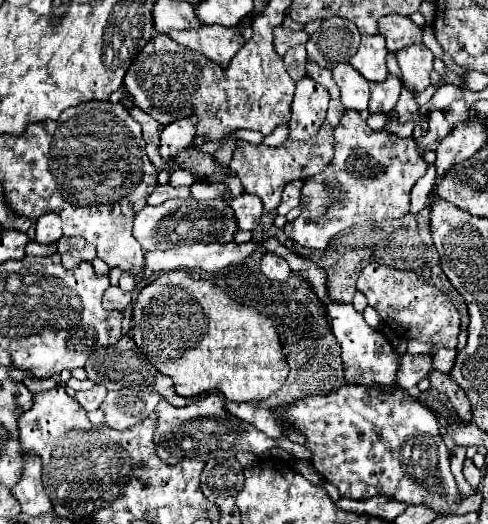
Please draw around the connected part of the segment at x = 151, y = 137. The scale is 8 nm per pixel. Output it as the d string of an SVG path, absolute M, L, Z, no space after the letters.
M132 107L132 109L130 109L130 115L142 125L148 159L154 163L154 167L162 169L162 161L160 161L160 157L158 157L158 141L160 141L162 125L158 125L156 121L150 121L150 117L146 117L146 113L142 113L142 109L138 109L138 107Z

